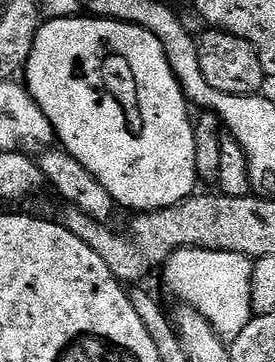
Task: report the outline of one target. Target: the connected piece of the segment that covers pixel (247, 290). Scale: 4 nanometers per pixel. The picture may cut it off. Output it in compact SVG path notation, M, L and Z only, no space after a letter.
M183 248L167 259L162 269L173 295L188 308L195 308L217 330L224 341L230 342L245 330L253 318L251 310L251 265L253 261L241 254L221 250Z

